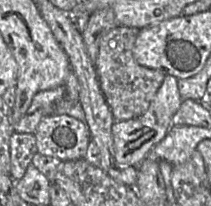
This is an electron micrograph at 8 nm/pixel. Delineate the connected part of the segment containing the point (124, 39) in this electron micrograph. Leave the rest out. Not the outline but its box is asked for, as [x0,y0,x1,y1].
[94,26,166,122]

